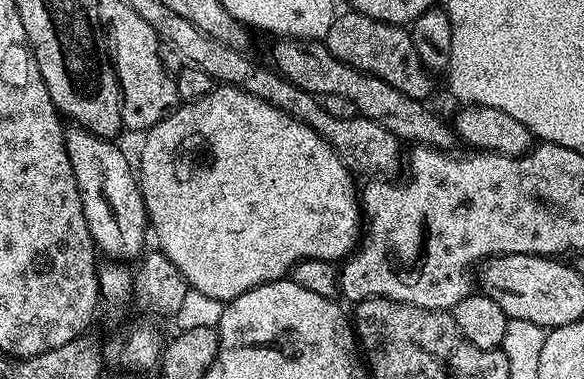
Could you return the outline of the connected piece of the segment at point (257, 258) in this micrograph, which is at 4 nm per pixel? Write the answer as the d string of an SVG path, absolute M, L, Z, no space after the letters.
M227 85L213 86L212 92L201 99L193 99L177 106L158 125L154 125L143 136L144 148L140 151L138 163L138 182L140 194L144 196L144 210L148 213L151 230L156 230L159 250L164 252L182 273L189 288L208 299L231 301L250 289L264 283L283 280L296 264L303 259L343 260L352 254L362 231L362 203L358 198L358 183L352 180L348 172L349 164L341 159L340 154L325 141L321 135L306 124L298 122L292 115L287 115L273 103L252 95L240 87Z

